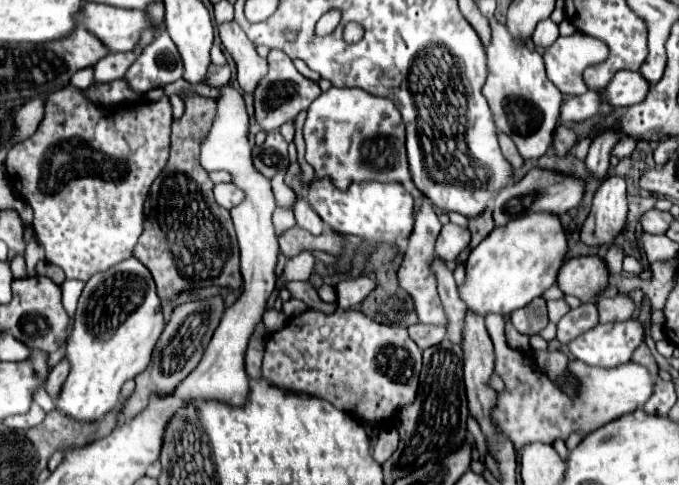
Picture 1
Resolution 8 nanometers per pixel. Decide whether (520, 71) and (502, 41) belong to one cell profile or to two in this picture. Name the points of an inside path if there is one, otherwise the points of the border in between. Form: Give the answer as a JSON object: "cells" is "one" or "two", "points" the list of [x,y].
{"cells":"one","points":[[505,57]]}

